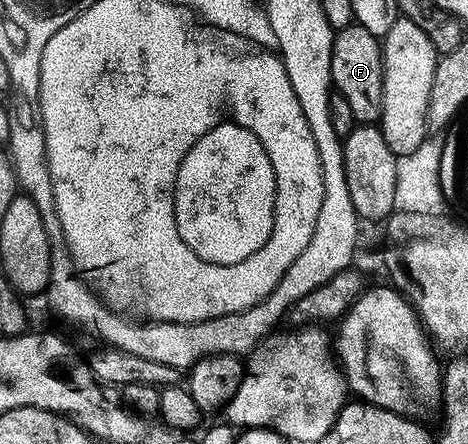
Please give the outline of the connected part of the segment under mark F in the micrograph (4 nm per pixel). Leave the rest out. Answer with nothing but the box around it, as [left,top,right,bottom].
[331,24,383,123]

